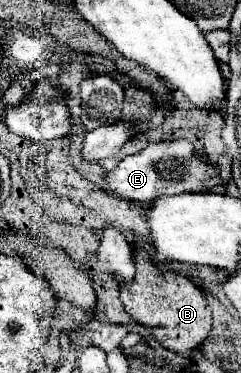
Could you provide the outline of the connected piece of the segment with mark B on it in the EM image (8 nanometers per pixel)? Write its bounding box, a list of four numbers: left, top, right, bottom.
[120,250,212,356]

